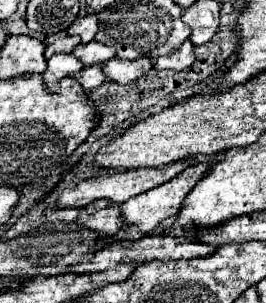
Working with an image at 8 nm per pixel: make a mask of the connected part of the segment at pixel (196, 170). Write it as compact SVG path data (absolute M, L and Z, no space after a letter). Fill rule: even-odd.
M199 162L199 164L195 164L195 166L185 168L185 170L183 170L181 174L177 174L171 182L161 184L161 186L149 190L149 192L143 192L143 194L139 194L139 196L129 198L129 200L123 202L123 204L119 204L119 208L121 208L121 212L123 212L123 220L125 220L127 226L121 228L115 236L107 238L105 242L111 242L111 240L139 240L141 236L147 236L161 220L165 220L165 218L169 218L169 216L173 216L173 214L177 214L177 212L181 210L181 204L183 204L185 196L189 194L189 190L191 190L209 170L211 170L209 164Z

